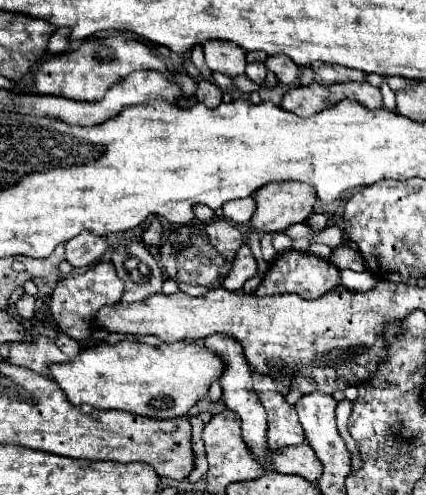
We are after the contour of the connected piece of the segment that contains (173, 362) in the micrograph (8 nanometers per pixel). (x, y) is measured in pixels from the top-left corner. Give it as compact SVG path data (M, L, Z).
M134 339L120 343L96 343L80 351L68 363L54 363L48 367L50 377L66 393L76 407L92 405L96 409L118 409L150 419L184 417L206 395L210 383L222 373L222 361L196 343L176 341L152 347Z

